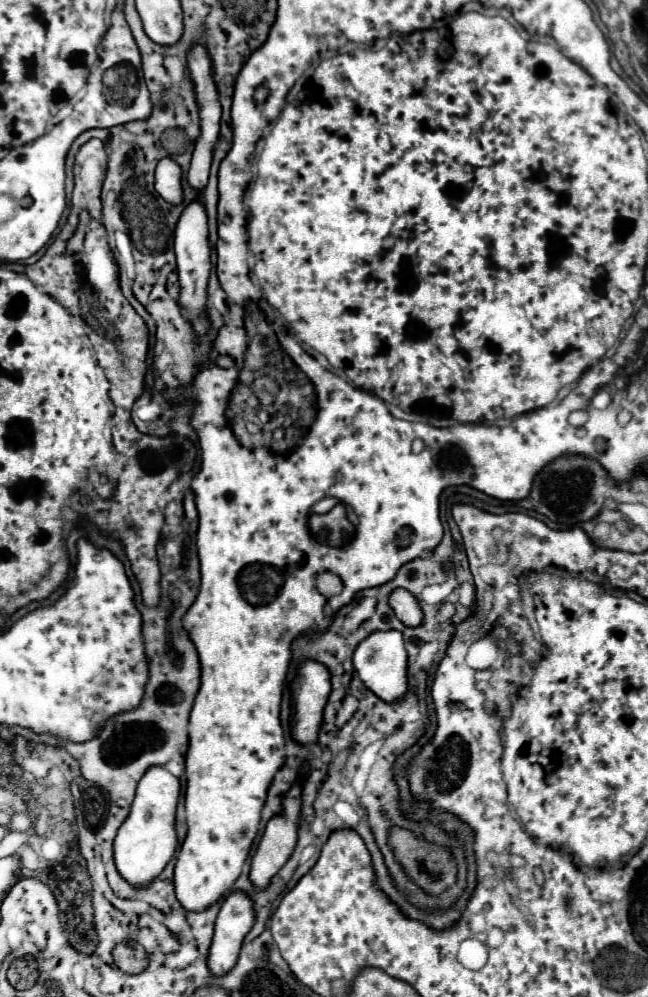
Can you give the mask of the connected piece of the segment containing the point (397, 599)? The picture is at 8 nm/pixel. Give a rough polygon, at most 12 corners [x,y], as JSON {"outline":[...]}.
{"outline":[[405,588],[389,594],[389,606],[407,626],[419,626],[423,612]]}

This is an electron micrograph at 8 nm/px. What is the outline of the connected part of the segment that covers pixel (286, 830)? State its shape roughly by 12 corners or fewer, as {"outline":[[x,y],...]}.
{"outline":[[301,780],[283,796],[251,862],[257,888],[281,870],[297,844]]}

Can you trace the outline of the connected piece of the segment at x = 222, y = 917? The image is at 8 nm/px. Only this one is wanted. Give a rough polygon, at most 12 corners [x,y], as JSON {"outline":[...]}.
{"outline":[[227,894],[209,950],[215,976],[235,966],[253,924],[251,898]]}

